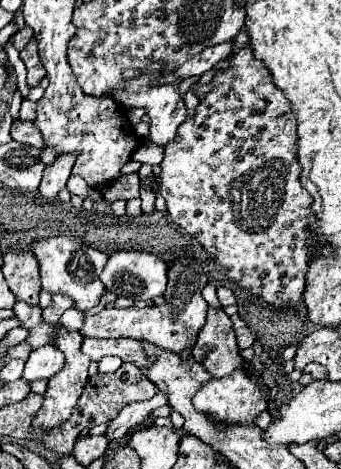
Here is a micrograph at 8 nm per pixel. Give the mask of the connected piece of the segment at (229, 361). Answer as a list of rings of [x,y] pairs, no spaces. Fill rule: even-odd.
[[[209,309],[207,311],[207,323],[205,327],[199,331],[199,337],[197,337],[197,343],[191,351],[193,359],[203,363],[203,367],[213,375],[213,377],[229,377],[235,369],[243,369],[247,371],[253,379],[257,379],[257,385],[263,389],[265,397],[267,397],[267,405],[269,405],[269,413],[271,415],[277,415],[277,405],[271,401],[271,393],[269,393],[269,387],[265,383],[265,379],[261,377],[261,373],[249,363],[245,361],[241,355],[239,355],[239,347],[235,343],[235,333],[233,333],[233,327],[231,327],[231,319],[225,315],[225,311],[215,311],[215,309]]]

